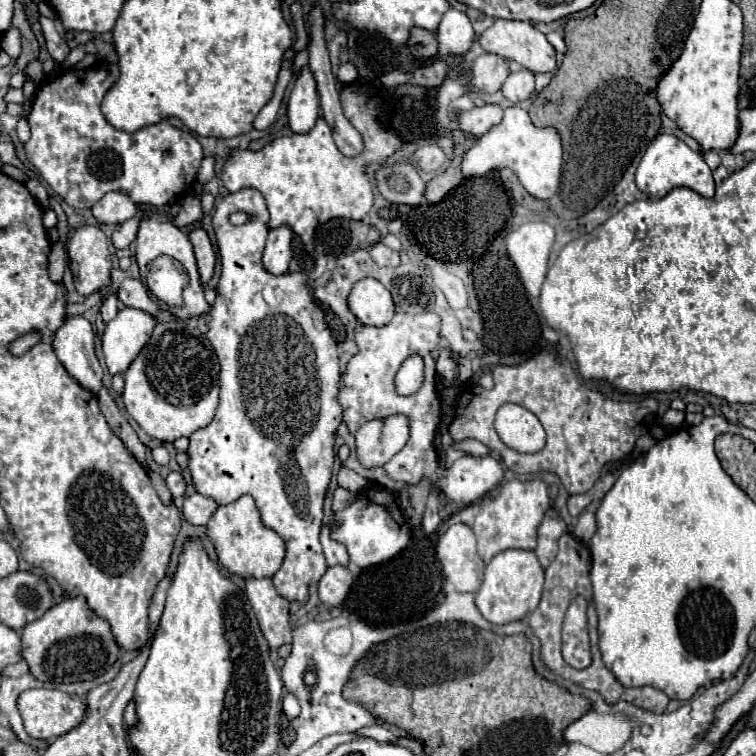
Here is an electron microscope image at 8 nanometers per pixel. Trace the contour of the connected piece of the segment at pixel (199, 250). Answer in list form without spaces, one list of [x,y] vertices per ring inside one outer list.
[[[196,229],[189,234],[196,261],[198,261],[198,271],[200,271],[200,281],[206,285],[214,275],[214,263],[216,255],[207,232],[203,229]]]

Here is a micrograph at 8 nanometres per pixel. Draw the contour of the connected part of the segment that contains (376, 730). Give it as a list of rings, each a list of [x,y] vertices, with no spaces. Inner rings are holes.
[[[372,725],[372,727],[364,727],[358,731],[358,735],[366,735],[366,737],[372,737],[376,739],[378,743],[396,743],[398,737],[384,725]]]

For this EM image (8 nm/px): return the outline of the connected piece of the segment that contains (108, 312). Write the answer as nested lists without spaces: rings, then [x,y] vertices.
[[[110,295],[104,303],[102,303],[102,307],[100,307],[100,315],[102,315],[102,319],[104,319],[104,323],[108,323],[116,313],[118,313],[118,309],[116,309],[116,295]]]

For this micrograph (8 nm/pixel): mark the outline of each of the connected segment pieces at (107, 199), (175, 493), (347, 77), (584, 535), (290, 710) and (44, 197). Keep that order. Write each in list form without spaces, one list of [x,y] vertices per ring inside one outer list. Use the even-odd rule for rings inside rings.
[[[112,191],[92,207],[92,215],[98,223],[124,223],[136,215],[136,203],[132,203],[128,195]]]
[[[170,473],[166,477],[166,485],[168,485],[168,491],[172,493],[172,497],[182,497],[184,491],[186,491],[186,483],[184,483],[184,477],[180,473]]]
[[[342,63],[340,69],[338,69],[338,81],[340,83],[352,83],[358,75],[356,75],[356,67],[352,63]]]
[[[586,511],[586,513],[580,515],[580,521],[578,521],[576,529],[574,529],[574,535],[576,535],[580,541],[588,543],[594,533],[596,533],[596,519],[594,519],[594,513],[588,513],[588,511]]]
[[[286,693],[286,695],[284,695],[284,699],[282,699],[282,709],[284,709],[284,713],[286,713],[288,719],[298,717],[298,713],[300,713],[300,701],[296,699],[294,693]]]
[[[28,179],[26,181],[26,187],[28,187],[28,191],[30,191],[30,195],[36,199],[36,203],[44,209],[44,211],[48,211],[50,209],[50,201],[48,201],[48,191],[42,187],[42,183],[38,181],[38,179]]]

